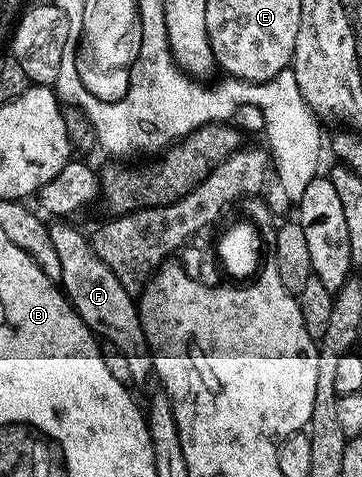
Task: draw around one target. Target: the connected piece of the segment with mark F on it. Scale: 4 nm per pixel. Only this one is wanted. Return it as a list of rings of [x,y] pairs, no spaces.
[[[52,222],[48,224],[50,242],[54,242],[54,250],[58,253],[58,262],[62,262],[62,274],[58,283],[64,295],[72,303],[72,309],[87,322],[89,328],[96,333],[97,337],[104,342],[109,340],[128,359],[128,372],[132,375],[133,381],[131,380],[131,383],[133,385],[135,385],[134,383],[144,384],[148,379],[151,381],[154,376],[152,356],[150,355],[144,327],[140,321],[140,310],[137,301],[126,290],[126,286],[122,286],[122,282],[118,282],[118,278],[114,278],[114,270],[110,270],[110,266],[106,266],[106,262],[102,262],[102,258],[98,258],[98,254],[92,249],[91,239],[87,235],[83,236],[74,225],[68,223],[72,222]]]

